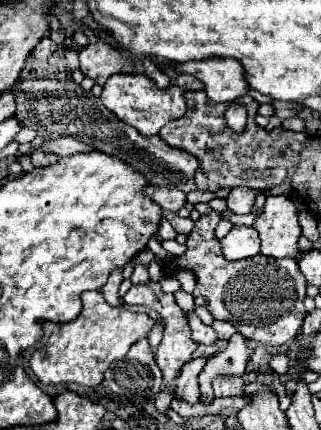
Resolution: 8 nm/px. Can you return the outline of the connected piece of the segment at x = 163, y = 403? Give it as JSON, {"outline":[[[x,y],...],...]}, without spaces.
{"outline":[[[161,391],[155,395],[155,406],[156,409],[166,414],[167,410],[170,408],[172,401],[172,394],[169,391]]]}

